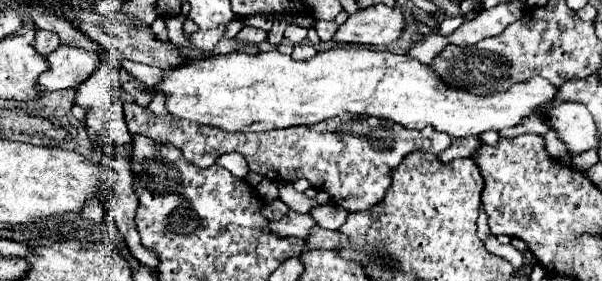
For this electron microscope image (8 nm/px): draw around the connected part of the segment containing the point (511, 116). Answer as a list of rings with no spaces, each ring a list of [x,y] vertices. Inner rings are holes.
[[[333,47],[325,53],[317,53],[307,61],[295,61],[291,55],[283,55],[279,51],[269,53],[247,53],[233,51],[227,55],[211,55],[211,57],[189,57],[175,69],[165,71],[163,81],[155,87],[147,87],[149,97],[165,95],[165,103],[171,115],[177,119],[187,119],[199,125],[219,127],[231,133],[253,133],[253,131],[271,131],[293,125],[313,125],[321,119],[329,119],[339,115],[341,111],[351,111],[357,115],[375,115],[383,119],[393,119],[409,129],[423,129],[425,125],[433,125],[437,131],[445,131],[457,137],[479,135],[483,131],[501,131],[521,123],[523,117],[531,115],[533,109],[551,101],[557,89],[541,77],[531,77],[525,83],[517,83],[507,93],[497,95],[473,95],[463,89],[451,89],[443,83],[429,65],[419,63],[417,59],[409,59],[405,55],[377,53],[369,49],[345,49]]]

